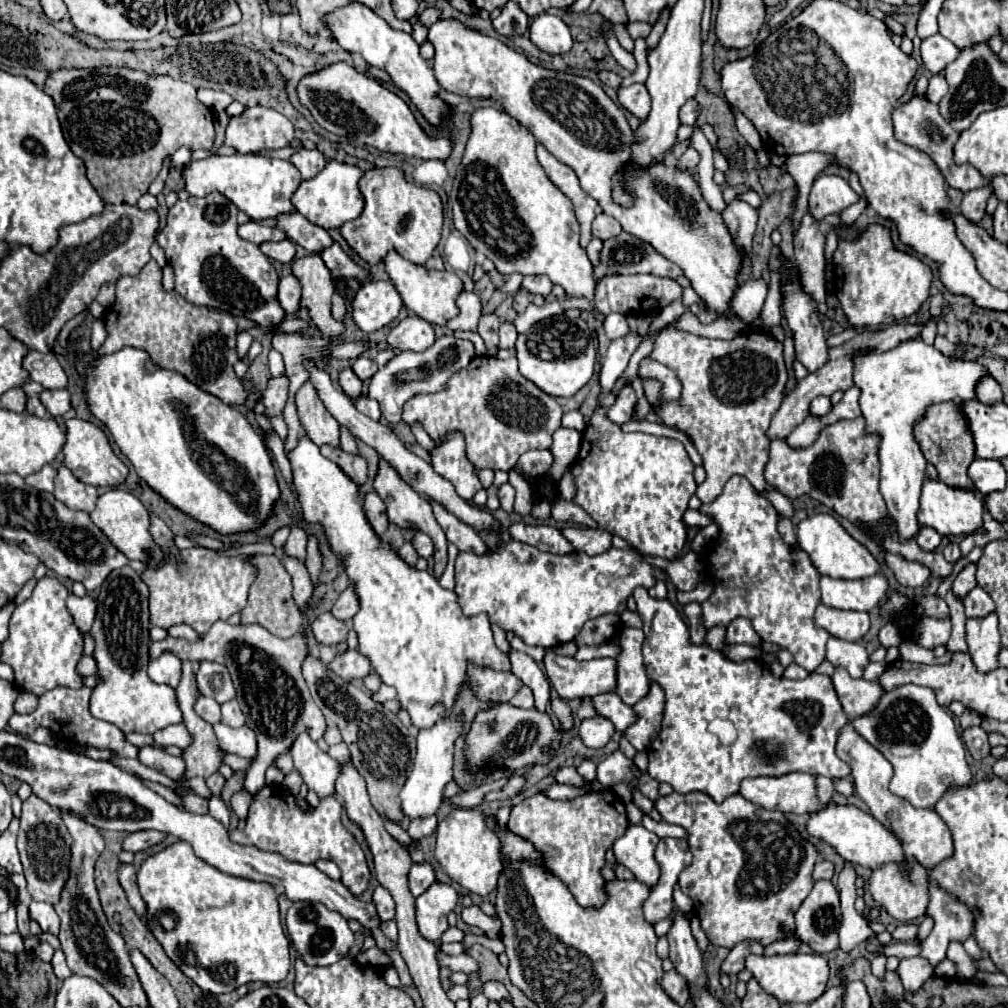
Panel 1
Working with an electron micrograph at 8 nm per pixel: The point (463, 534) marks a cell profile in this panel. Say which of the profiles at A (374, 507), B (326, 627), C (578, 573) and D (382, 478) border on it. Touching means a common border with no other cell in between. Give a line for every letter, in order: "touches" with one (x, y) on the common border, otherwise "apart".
A: apart
B: apart
C: touches (475, 553)
D: touches (438, 522)

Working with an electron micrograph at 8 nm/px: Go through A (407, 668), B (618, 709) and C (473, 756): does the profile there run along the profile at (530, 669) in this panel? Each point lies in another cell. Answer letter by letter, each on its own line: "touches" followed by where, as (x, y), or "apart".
A: touches (509, 661)
B: apart
C: touches (539, 709)

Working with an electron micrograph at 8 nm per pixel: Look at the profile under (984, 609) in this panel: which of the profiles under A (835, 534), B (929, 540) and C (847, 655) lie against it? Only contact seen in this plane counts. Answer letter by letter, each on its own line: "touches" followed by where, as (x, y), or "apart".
A: apart
B: apart
C: apart

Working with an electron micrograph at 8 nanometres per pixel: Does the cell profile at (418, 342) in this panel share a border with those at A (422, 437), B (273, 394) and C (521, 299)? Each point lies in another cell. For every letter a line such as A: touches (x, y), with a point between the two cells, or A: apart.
A: apart
B: apart
C: apart

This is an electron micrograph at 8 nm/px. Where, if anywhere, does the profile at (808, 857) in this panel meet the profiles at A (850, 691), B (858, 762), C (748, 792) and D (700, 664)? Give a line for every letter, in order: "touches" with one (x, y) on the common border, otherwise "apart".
A: apart
B: apart
C: touches (760, 805)
D: touches (706, 795)

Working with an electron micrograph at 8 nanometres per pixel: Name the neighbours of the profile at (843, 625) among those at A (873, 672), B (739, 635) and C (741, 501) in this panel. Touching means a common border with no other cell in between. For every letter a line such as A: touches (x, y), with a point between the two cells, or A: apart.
A: apart
B: apart
C: touches (814, 622)

